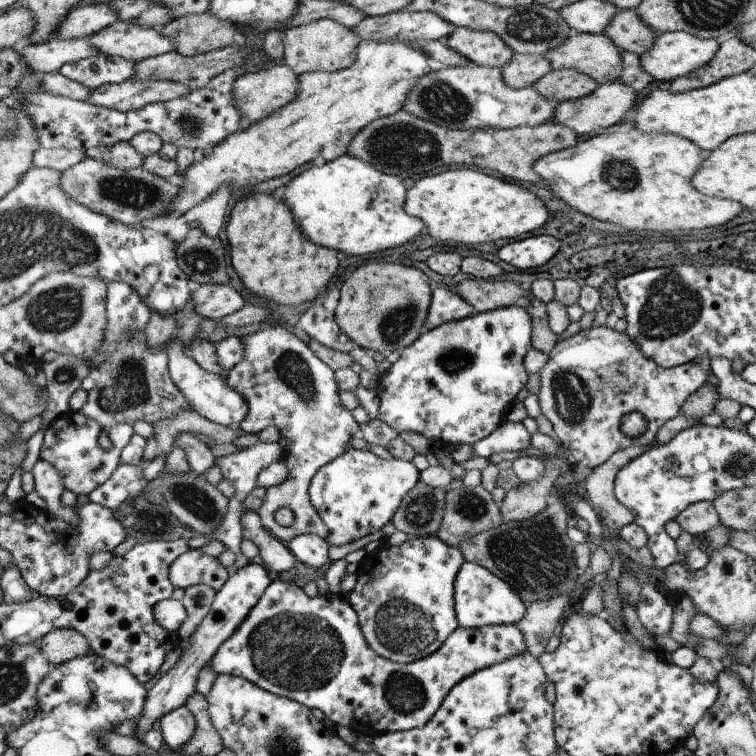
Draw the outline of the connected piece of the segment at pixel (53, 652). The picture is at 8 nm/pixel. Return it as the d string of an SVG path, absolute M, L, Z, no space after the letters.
M54 629L38 640L38 647L52 668L88 655L92 649L85 635L74 629Z

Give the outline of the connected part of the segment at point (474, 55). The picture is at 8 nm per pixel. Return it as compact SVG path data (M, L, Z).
M455 27L444 43L470 62L483 67L502 68L514 54L497 34L468 27Z

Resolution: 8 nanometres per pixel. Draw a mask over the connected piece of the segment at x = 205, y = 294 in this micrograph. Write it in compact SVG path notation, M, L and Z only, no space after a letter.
M200 285L191 293L191 303L201 317L220 321L239 311L245 304L239 292L228 285Z

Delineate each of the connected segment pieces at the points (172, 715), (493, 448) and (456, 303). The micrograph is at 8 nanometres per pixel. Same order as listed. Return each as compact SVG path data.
M185 704L161 718L161 733L170 751L180 753L195 736L197 726L193 712Z
M504 420L493 433L472 446L475 455L486 458L494 453L524 453L531 446L531 434L522 422Z
M433 286L425 328L429 331L445 322L457 321L474 313L472 306L451 287Z

